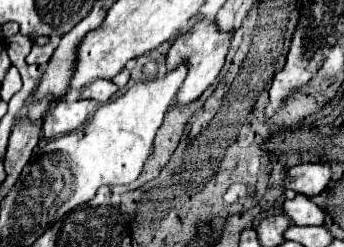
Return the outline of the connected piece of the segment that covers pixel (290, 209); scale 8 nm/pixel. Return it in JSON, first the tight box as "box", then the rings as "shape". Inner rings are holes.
{"box":[283,194,323,226],"shape":[[[295,194],[295,198],[285,200],[283,202],[283,214],[297,226],[323,224],[323,210],[303,194]]]}

